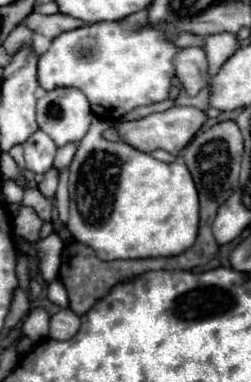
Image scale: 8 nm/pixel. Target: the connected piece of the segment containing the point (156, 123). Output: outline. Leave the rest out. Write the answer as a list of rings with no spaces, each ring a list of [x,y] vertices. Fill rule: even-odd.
[[[172,106],[164,112],[150,114],[140,120],[120,120],[116,124],[118,136],[122,142],[130,144],[132,148],[140,152],[154,152],[154,150],[166,150],[174,156],[180,154],[180,150],[194,138],[194,134],[200,130],[200,126],[206,122],[206,114],[192,106]]]

